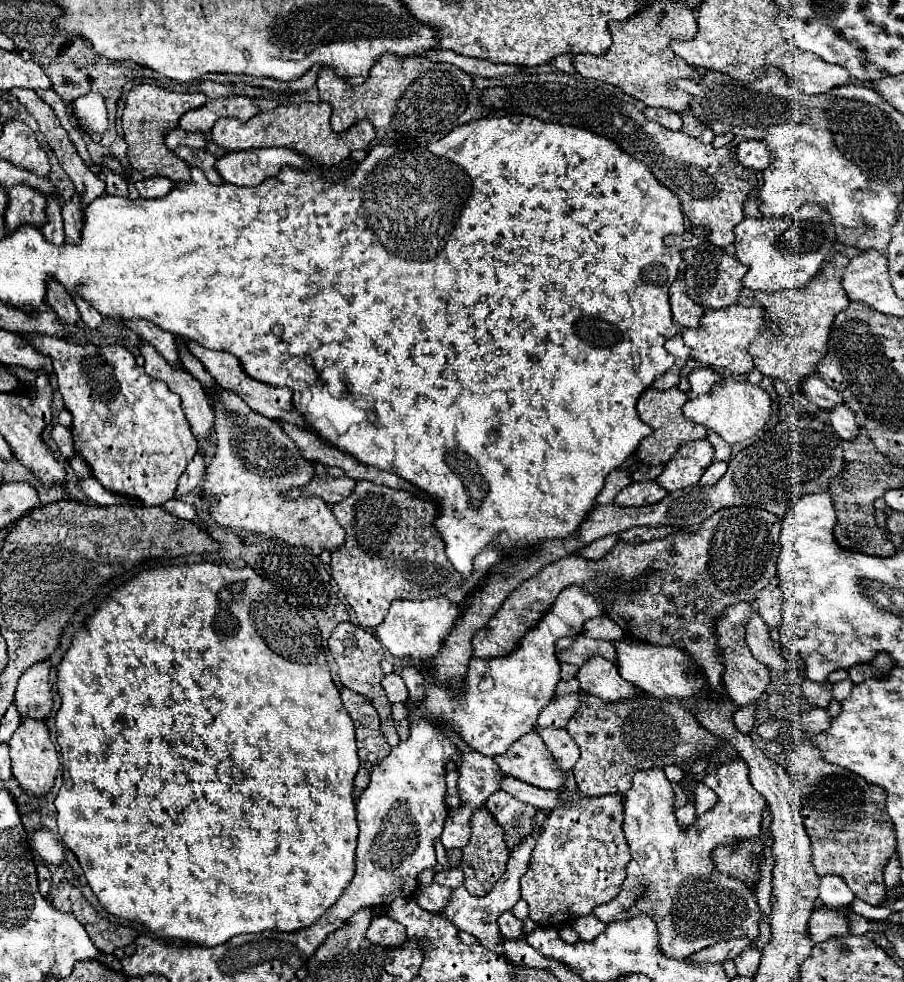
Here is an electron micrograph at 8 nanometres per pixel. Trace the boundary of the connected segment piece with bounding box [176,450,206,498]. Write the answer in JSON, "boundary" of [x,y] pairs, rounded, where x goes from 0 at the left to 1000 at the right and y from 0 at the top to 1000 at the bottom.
{"boundary":[[[219,458],[217,464],[212,466],[212,470],[208,473],[208,477],[204,479],[199,491],[197,491],[197,497],[195,497],[195,507],[201,505],[201,503],[208,503],[212,501],[215,497],[221,495],[221,489],[228,481],[228,470],[226,470],[226,458]]]}

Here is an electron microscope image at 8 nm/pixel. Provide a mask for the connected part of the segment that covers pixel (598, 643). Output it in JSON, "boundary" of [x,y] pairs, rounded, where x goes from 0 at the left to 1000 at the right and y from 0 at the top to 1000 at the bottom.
{"boundary":[[[642,646],[637,650],[633,660],[617,664],[615,670],[617,670],[617,674],[628,674],[628,676],[644,678],[653,668],[659,668],[659,666],[668,668],[668,670],[677,670],[677,674],[681,674],[681,660],[679,660],[679,656],[675,656],[670,652],[657,652],[657,650],[650,650],[646,646]]]}

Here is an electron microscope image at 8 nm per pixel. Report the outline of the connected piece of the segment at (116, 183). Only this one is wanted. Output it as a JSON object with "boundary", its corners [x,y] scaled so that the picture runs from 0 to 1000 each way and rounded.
{"boundary":[[[113,173],[113,183],[117,185],[117,198],[126,198],[126,200],[142,200],[142,183],[131,179],[131,177],[124,177],[122,173]]]}

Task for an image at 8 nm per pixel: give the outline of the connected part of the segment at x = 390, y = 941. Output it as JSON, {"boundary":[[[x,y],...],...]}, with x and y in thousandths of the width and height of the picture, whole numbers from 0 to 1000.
{"boundary":[[[418,931],[412,935],[407,945],[407,957],[423,963],[442,963],[449,957],[449,947],[438,937],[431,937],[427,931]]]}

